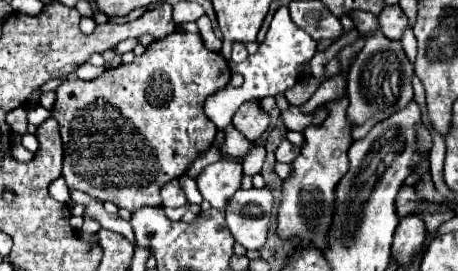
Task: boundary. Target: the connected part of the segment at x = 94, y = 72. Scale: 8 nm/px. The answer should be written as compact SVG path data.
M84 63L84 65L80 65L80 67L76 69L76 77L78 77L78 79L84 79L84 81L92 81L92 79L96 79L102 71L104 71L104 67L94 67L94 65L90 65L90 63Z

